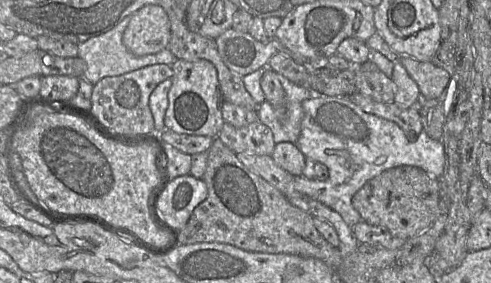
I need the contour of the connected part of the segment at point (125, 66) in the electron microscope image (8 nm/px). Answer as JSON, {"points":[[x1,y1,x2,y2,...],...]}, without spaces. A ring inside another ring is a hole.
{"points":[[126,16,109,31,78,44,78,56,86,63,86,70,82,75,83,79,92,84,96,84,104,77,119,76,146,66,156,64,167,64,171,66,177,60,175,55,168,48,163,49,155,54,144,56,136,56,129,52,123,44,122,39,123,33,129,24,129,21,130,16]]}

